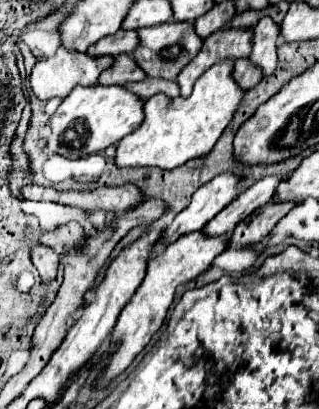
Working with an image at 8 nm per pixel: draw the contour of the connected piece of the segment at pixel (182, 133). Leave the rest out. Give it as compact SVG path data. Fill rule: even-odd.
M232 59L210 67L194 83L194 91L186 99L166 99L164 95L146 99L142 125L116 143L116 167L158 167L170 171L190 159L208 155L244 97L244 91L232 79L232 67Z

